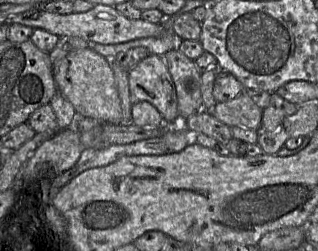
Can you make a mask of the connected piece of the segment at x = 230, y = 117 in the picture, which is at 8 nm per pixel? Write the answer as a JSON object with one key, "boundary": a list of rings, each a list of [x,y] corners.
{"boundary":[[[244,91],[226,102],[217,102],[212,109],[207,109],[218,120],[230,127],[238,126],[259,130],[264,108],[260,108]]]}

